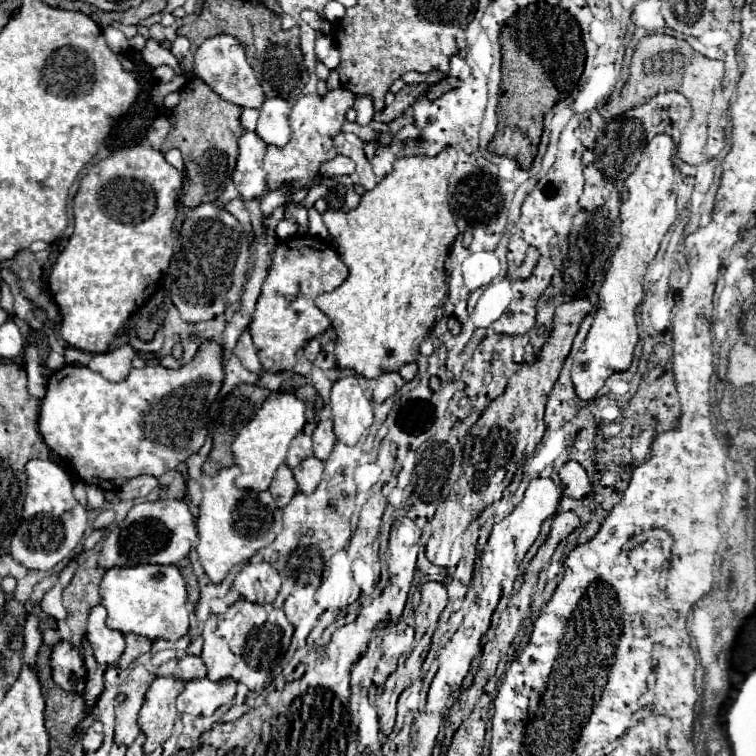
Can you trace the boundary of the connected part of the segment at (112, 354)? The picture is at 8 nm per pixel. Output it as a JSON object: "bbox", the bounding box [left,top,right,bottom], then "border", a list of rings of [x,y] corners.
{"bbox":[90,344,136,382],"border":[[[130,344],[120,346],[116,350],[104,352],[104,354],[94,354],[90,360],[90,368],[102,374],[110,382],[120,382],[124,380],[130,370],[132,370],[132,358],[136,356],[134,348]]]}

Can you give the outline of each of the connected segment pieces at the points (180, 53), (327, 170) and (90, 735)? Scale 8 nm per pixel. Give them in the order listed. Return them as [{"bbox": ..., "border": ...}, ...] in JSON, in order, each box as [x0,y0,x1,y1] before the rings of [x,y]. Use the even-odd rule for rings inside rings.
[{"bbox":[172,36,190,58],"border":[[[178,36],[174,42],[172,42],[172,54],[176,56],[176,58],[184,58],[186,54],[188,54],[188,50],[190,50],[190,42],[188,42],[188,38],[184,38],[184,36]]]},{"bbox":[322,154,354,176],"border":[[[338,154],[338,158],[326,162],[326,166],[322,166],[322,174],[328,176],[344,176],[344,174],[354,174],[354,162],[348,156]]]},{"bbox":[82,720,102,752],"border":[[[94,720],[94,724],[88,728],[88,732],[84,734],[84,740],[82,740],[82,744],[84,744],[84,750],[86,752],[96,752],[100,746],[102,746],[102,722],[98,722],[98,720]]]}]

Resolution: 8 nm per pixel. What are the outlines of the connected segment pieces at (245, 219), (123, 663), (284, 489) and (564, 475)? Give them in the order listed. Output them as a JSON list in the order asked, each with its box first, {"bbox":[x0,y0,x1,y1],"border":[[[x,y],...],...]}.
[{"bbox":[224,200,250,232],"border":[[[232,200],[224,206],[234,218],[238,218],[238,222],[244,226],[244,232],[250,232],[250,216],[248,216],[248,210],[244,206],[242,200]]]},{"bbox":[118,634,152,668],"border":[[[128,634],[126,636],[126,650],[124,654],[120,656],[118,660],[118,666],[120,668],[128,668],[140,654],[148,652],[152,646],[152,642],[148,638],[142,638],[142,636],[136,636],[136,634]]]},{"bbox":[270,464,298,508],"border":[[[286,464],[278,466],[278,470],[276,470],[276,474],[274,474],[274,482],[270,484],[270,492],[272,492],[272,496],[276,498],[276,504],[278,504],[280,508],[284,508],[284,506],[290,502],[290,498],[298,492],[298,486],[296,486],[296,482],[294,482],[292,470],[290,470]]]},{"bbox":[560,462,592,498],"border":[[[566,462],[560,470],[560,480],[562,480],[562,486],[564,486],[564,492],[572,498],[584,498],[590,490],[592,490],[592,484],[588,480],[588,474],[586,470],[578,464],[578,462]]]}]

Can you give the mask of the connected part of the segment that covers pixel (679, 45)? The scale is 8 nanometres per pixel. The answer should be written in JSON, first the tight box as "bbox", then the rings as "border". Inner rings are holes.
{"bbox":[600,34,724,164],"border":[[[650,34],[650,36],[644,36],[636,46],[636,52],[634,52],[632,64],[630,64],[630,76],[628,76],[618,100],[606,102],[600,108],[600,114],[604,118],[614,118],[614,116],[620,116],[620,114],[632,110],[634,106],[648,102],[658,92],[676,90],[690,100],[692,118],[694,118],[692,124],[688,126],[688,130],[682,134],[682,140],[678,144],[678,156],[686,164],[702,164],[706,158],[706,154],[700,152],[702,136],[706,134],[706,116],[710,112],[714,92],[720,90],[720,86],[722,86],[722,78],[724,78],[724,62],[702,56],[700,52],[692,50],[692,46],[686,40],[678,40],[668,34]]]}

